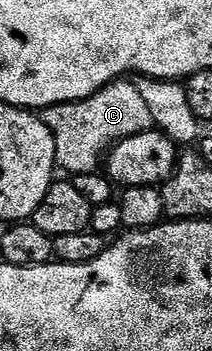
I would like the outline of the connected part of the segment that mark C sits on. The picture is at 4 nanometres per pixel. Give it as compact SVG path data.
M130 79L113 81L83 101L43 109L40 116L54 136L57 168L67 169L70 175L99 172L104 158L118 142L144 133L154 124L152 114L148 112L148 103L144 103L137 84Z

